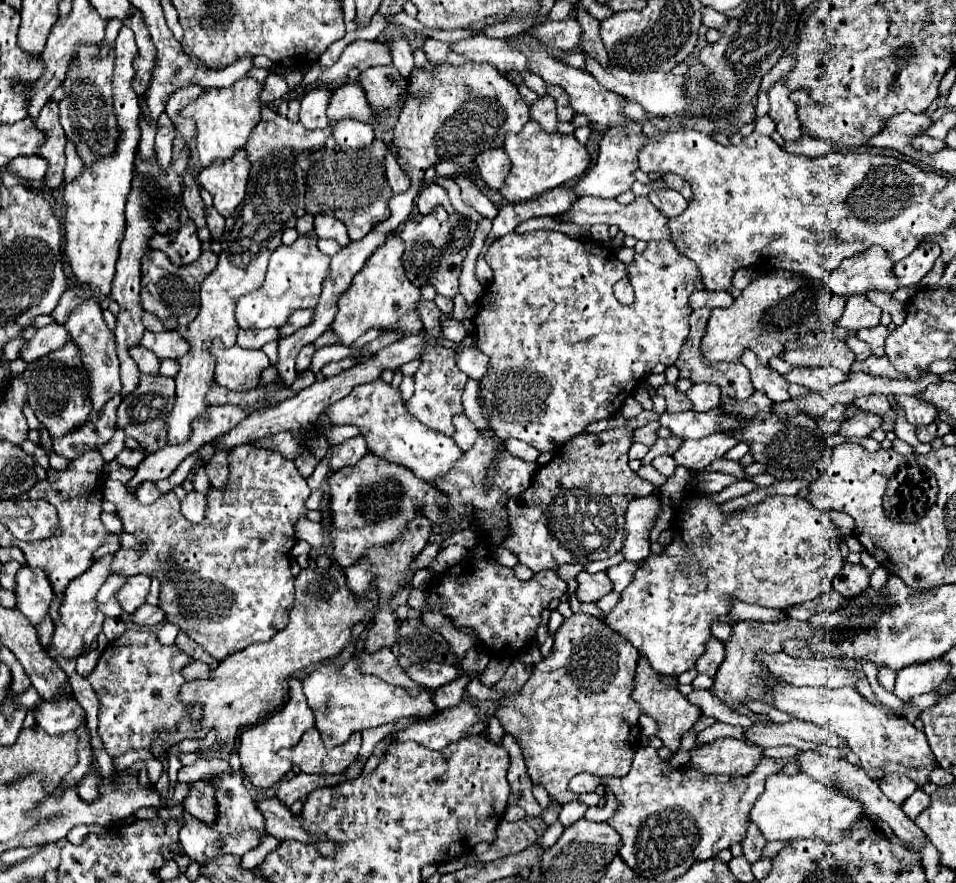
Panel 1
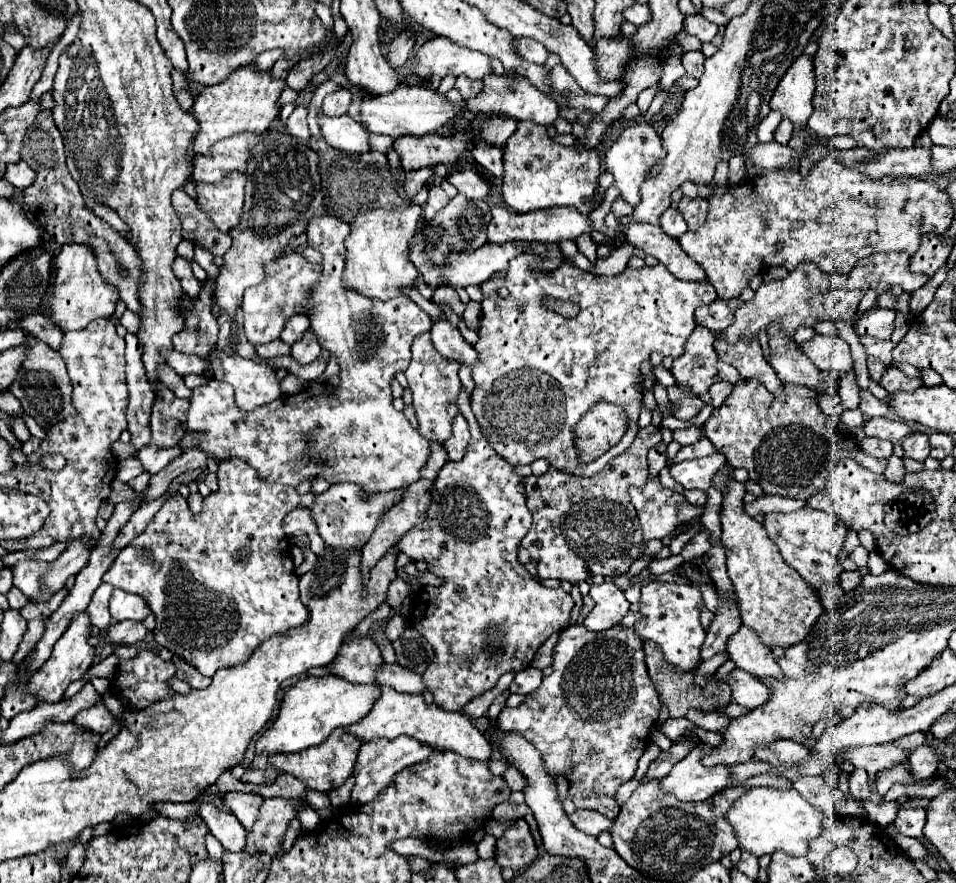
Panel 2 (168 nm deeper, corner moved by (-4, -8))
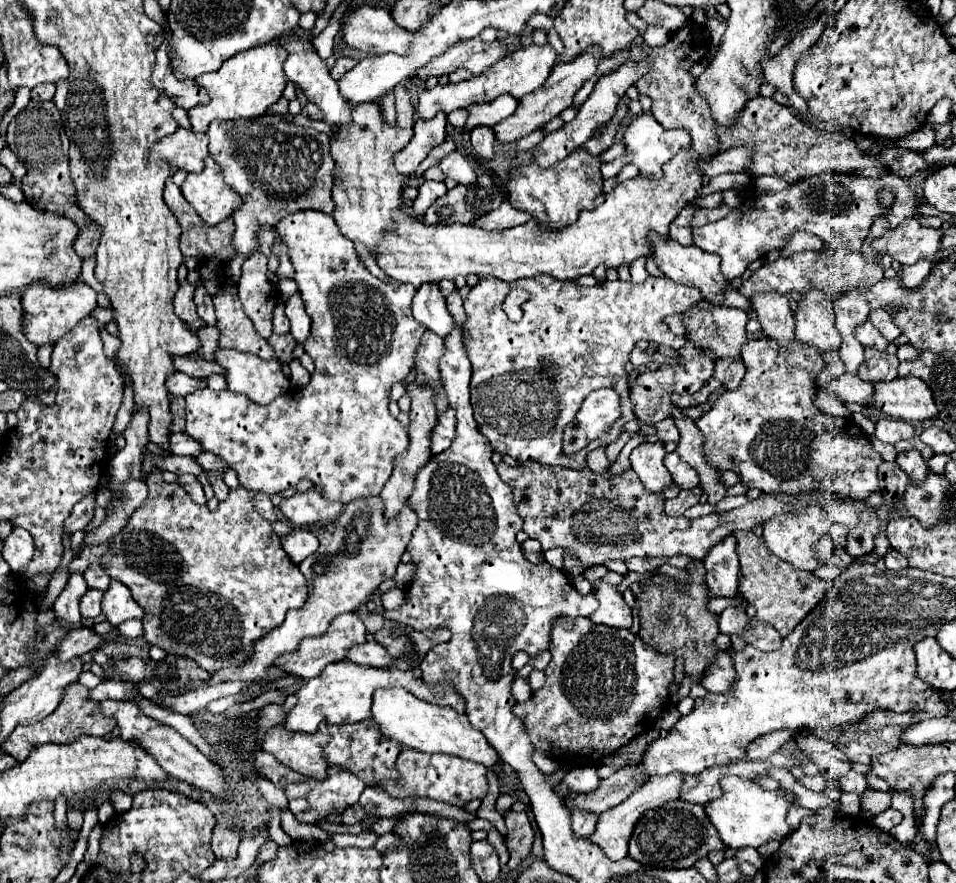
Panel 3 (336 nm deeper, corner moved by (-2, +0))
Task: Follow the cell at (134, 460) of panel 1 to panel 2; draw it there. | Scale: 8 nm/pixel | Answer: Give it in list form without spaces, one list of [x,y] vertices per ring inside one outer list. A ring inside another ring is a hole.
[[[145,446],[137,452],[137,458],[143,462],[143,468],[149,472],[149,474],[155,474],[157,470],[165,468],[173,458],[181,456],[183,450],[181,446],[173,446],[173,448],[159,448],[159,446]]]

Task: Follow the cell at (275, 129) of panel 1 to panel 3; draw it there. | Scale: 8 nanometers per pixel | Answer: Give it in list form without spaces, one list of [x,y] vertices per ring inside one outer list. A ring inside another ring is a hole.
[[[179,128],[175,134],[163,138],[159,146],[151,152],[151,160],[165,158],[171,166],[185,172],[201,172],[205,168],[205,158],[209,156],[207,134],[195,134],[191,130]]]

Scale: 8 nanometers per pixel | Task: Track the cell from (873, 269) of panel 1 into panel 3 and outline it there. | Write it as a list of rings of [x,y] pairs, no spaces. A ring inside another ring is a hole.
[[[911,218],[911,222],[903,222],[903,226],[889,232],[885,250],[893,260],[911,266],[921,258],[929,260],[939,250],[939,238],[939,230],[925,228],[917,218]]]

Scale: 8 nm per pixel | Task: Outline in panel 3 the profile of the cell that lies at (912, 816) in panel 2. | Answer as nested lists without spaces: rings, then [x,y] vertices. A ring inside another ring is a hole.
[[[887,808],[885,812],[881,812],[881,814],[877,814],[871,822],[875,824],[875,826],[879,826],[879,830],[891,830],[893,826],[897,826],[899,822],[903,820],[903,814],[899,812],[899,810],[895,810],[895,808]]]

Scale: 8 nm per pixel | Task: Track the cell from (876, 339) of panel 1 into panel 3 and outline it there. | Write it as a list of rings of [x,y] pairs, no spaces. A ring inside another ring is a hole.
[[[871,322],[861,324],[861,326],[857,328],[857,332],[855,332],[855,338],[857,338],[863,346],[875,348],[875,350],[881,350],[881,352],[885,352],[887,346],[889,346],[889,342],[879,334],[879,330],[875,330],[875,326],[873,326]]]

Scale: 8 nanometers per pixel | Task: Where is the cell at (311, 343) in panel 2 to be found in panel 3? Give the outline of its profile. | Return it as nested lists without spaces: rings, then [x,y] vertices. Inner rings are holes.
[[[295,292],[287,304],[285,304],[285,314],[291,322],[291,334],[293,338],[297,340],[297,344],[305,344],[305,340],[309,338],[311,334],[311,320],[305,312],[305,306],[303,306],[303,300],[299,296],[299,292]]]

